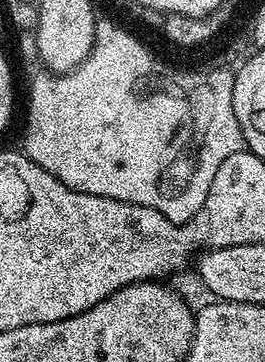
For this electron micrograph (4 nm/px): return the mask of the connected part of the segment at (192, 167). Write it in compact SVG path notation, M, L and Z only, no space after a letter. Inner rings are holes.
M98 23L95 29L95 37L91 45L91 53L74 67L73 70L64 73L44 73L37 75L33 79L33 84L29 87L29 116L25 119L25 147L23 153L35 165L47 169L63 185L67 185L76 191L91 193L99 197L111 197L119 201L127 201L135 205L147 205L151 209L159 209L163 217L167 217L171 223L186 223L207 201L207 189L211 189L211 181L215 181L215 172L219 170L219 165L231 157L231 153L239 153L245 147L245 138L239 129L239 121L235 117L233 108L233 77L232 70L215 69L211 73L197 75L172 74L166 70L161 63L154 62L146 51L142 50L133 39L127 35L121 36L115 33L112 26Z

